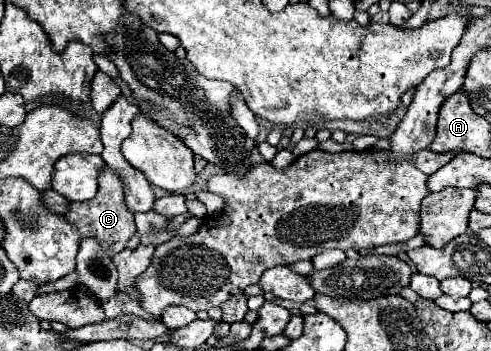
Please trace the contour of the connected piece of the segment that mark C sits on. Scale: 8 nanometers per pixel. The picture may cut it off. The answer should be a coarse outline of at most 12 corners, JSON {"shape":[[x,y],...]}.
{"shape":[[108,165],[98,195],[64,217],[112,255],[136,233],[124,185]]}

